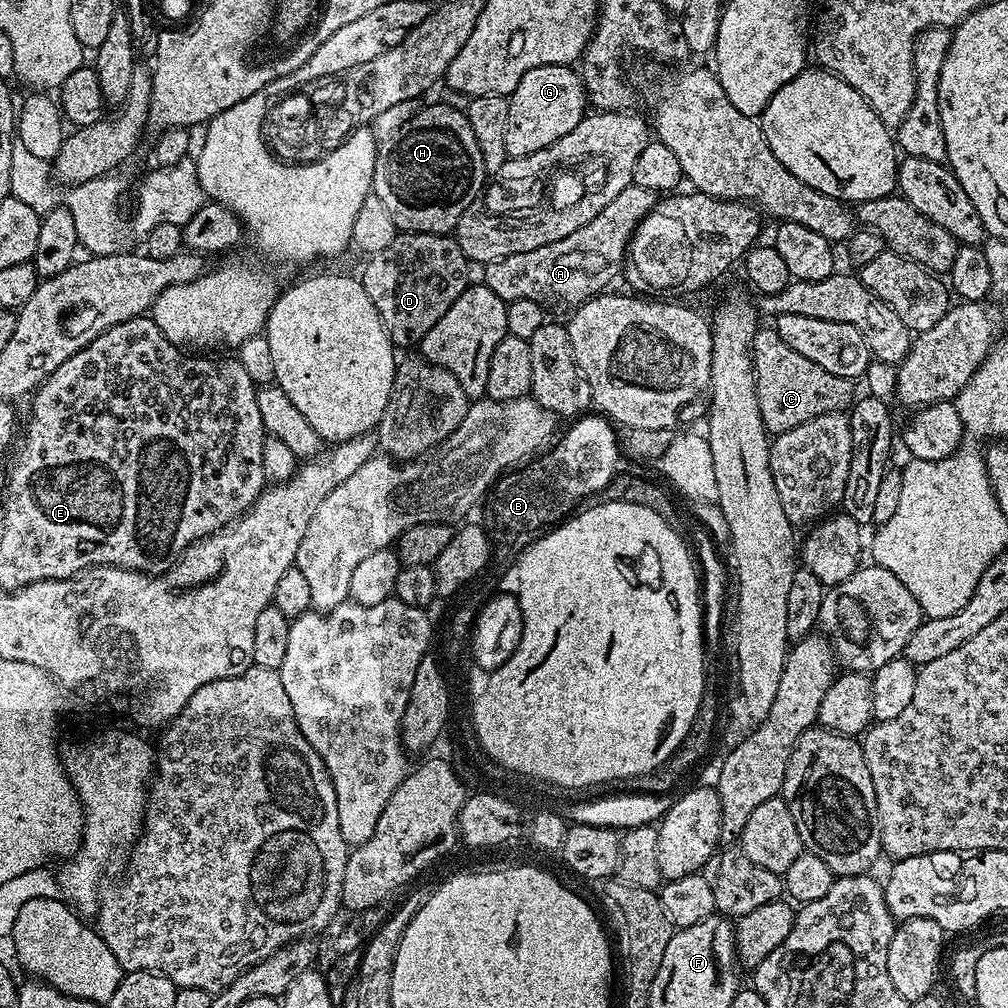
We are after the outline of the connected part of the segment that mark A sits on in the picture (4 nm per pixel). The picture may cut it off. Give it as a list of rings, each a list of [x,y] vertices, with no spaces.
[[[630,183],[622,194],[618,194],[618,198],[614,198],[614,202],[606,205],[598,218],[590,218],[582,230],[574,230],[574,234],[558,238],[558,242],[538,246],[538,250],[526,250],[522,254],[510,254],[494,261],[483,269],[482,282],[505,302],[530,298],[548,306],[579,306],[603,293],[607,289],[604,287],[619,274],[620,267],[626,264],[626,253],[636,228],[657,203],[657,193]]]

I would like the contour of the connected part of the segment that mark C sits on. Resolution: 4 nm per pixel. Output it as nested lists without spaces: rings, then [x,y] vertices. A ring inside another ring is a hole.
[[[761,327],[757,331],[752,343],[752,365],[758,390],[758,410],[769,433],[794,430],[794,426],[802,426],[802,422],[810,422],[810,418],[845,411],[853,403],[853,381],[830,374],[830,370],[822,370],[818,362],[810,362],[810,358],[798,354],[798,350],[790,350],[775,327]]]

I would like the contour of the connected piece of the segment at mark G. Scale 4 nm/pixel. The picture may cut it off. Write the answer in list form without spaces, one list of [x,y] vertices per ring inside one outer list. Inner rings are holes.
[[[547,64],[522,74],[518,86],[508,97],[506,150],[509,157],[534,154],[550,147],[558,142],[558,138],[570,134],[570,130],[574,130],[574,126],[584,120],[589,108],[584,80],[575,67],[567,64]]]

